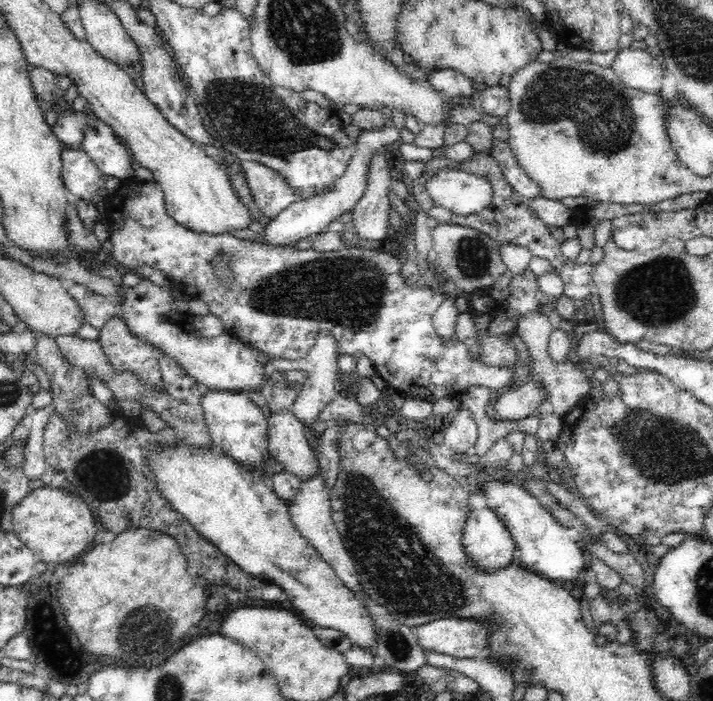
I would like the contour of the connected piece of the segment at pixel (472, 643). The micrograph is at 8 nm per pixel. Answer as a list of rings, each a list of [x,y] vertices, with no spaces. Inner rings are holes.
[[[456,617],[416,626],[416,643],[422,651],[436,651],[454,658],[482,658],[489,653],[486,623]]]

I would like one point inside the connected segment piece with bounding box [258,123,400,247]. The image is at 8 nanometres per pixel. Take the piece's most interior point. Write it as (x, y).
(307, 217)

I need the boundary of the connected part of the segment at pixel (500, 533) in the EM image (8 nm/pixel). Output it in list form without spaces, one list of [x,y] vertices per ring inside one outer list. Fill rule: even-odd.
[[[488,507],[470,510],[461,540],[468,560],[485,572],[513,564],[518,553],[506,524]]]

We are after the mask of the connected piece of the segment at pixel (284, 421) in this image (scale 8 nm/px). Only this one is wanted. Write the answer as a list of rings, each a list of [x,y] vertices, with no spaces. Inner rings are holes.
[[[292,410],[271,412],[268,416],[267,433],[268,454],[276,459],[284,472],[296,475],[300,482],[304,482],[321,471],[305,428]]]

